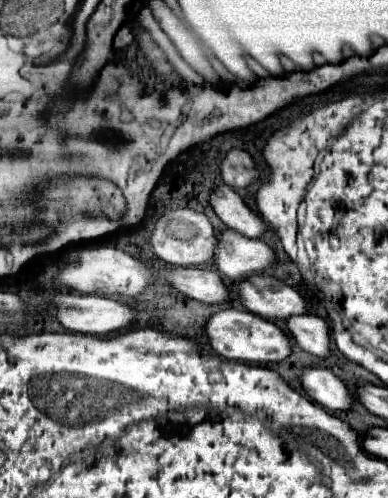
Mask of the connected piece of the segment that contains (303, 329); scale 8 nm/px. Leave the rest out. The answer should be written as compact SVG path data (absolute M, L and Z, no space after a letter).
M296 314L296 316L286 318L286 326L290 330L290 336L296 340L296 344L302 350L314 356L328 356L330 334L322 318L310 316L310 314Z

